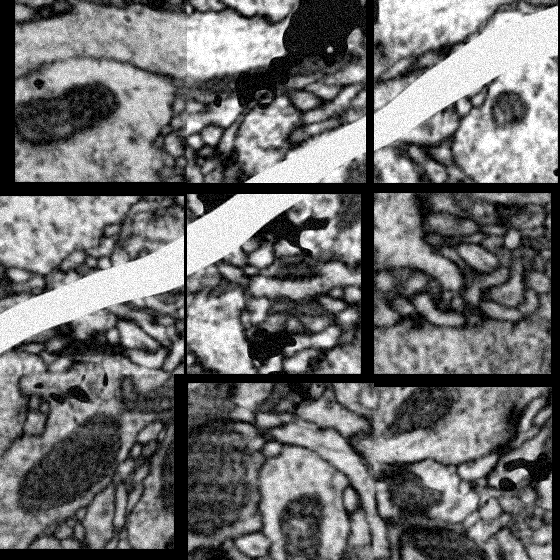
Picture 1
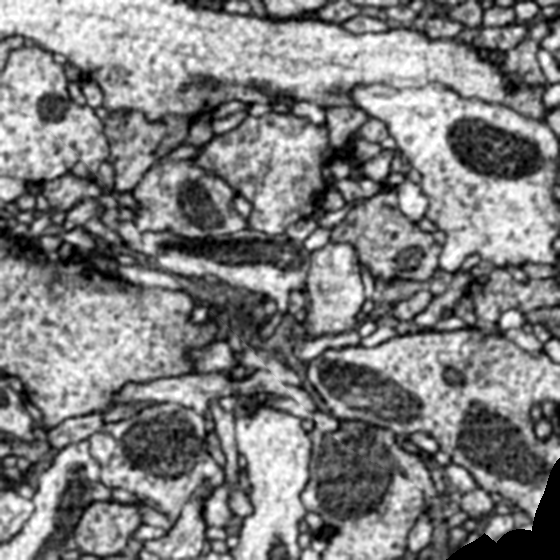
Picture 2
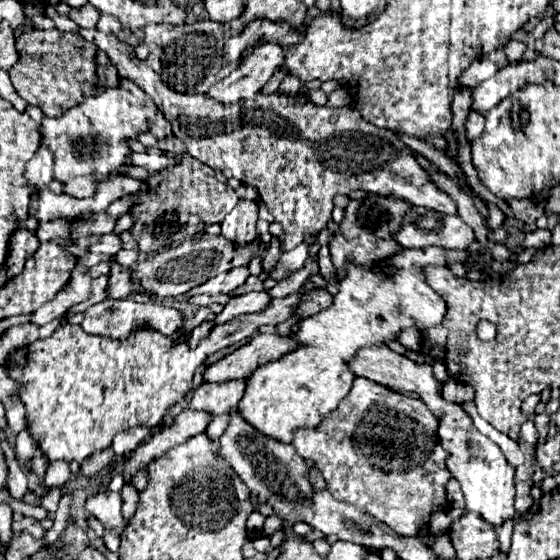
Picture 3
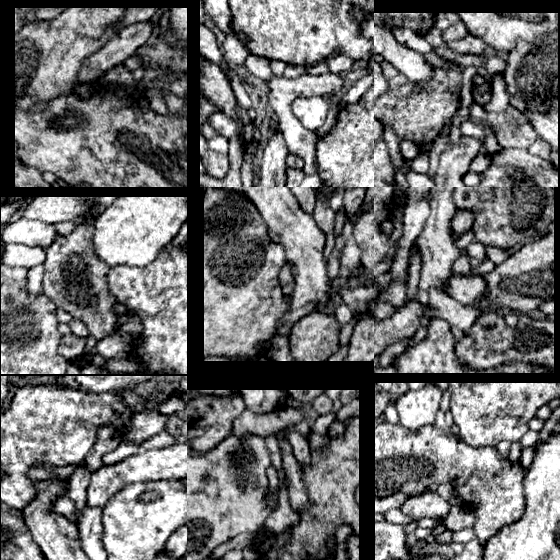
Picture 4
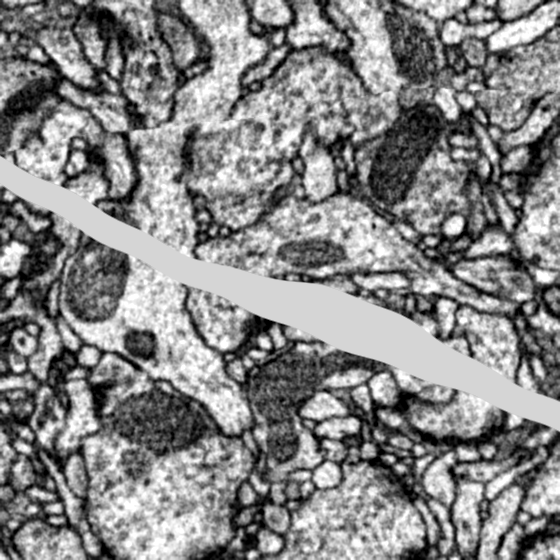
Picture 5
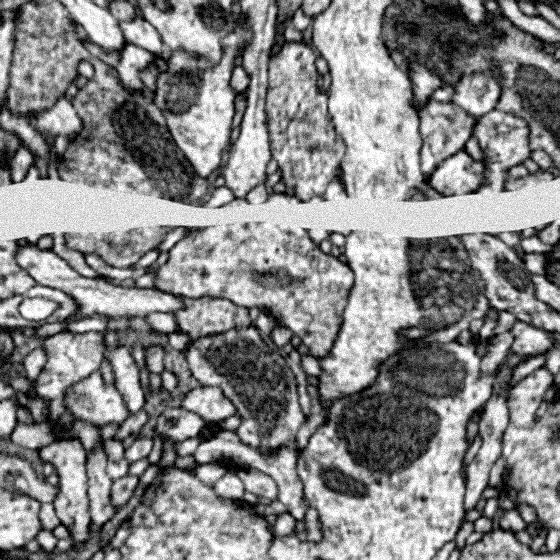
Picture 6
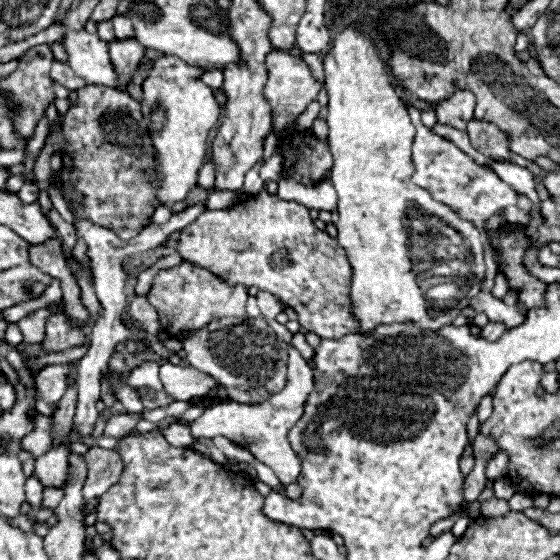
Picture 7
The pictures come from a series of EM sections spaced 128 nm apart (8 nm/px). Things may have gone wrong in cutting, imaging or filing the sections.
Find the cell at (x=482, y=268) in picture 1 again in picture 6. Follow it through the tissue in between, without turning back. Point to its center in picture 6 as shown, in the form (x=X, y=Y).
(x=298, y=130)

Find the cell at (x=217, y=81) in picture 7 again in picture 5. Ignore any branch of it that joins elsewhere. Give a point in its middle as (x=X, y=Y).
(x=310, y=30)

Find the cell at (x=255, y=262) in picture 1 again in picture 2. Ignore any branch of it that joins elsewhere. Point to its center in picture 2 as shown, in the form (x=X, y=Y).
(x=301, y=230)

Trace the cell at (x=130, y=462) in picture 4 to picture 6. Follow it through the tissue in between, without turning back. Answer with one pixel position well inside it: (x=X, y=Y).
(x=445, y=127)

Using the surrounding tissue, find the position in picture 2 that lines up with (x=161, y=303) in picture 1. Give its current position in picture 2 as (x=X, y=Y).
(x=401, y=283)

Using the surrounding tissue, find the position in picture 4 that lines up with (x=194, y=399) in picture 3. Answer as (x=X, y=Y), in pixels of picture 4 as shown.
(x=31, y=233)

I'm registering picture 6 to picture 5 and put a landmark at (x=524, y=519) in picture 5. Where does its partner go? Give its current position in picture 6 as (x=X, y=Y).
(x=17, y=546)

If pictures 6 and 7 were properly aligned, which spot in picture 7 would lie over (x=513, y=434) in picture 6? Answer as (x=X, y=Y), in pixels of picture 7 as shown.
(x=513, y=422)

